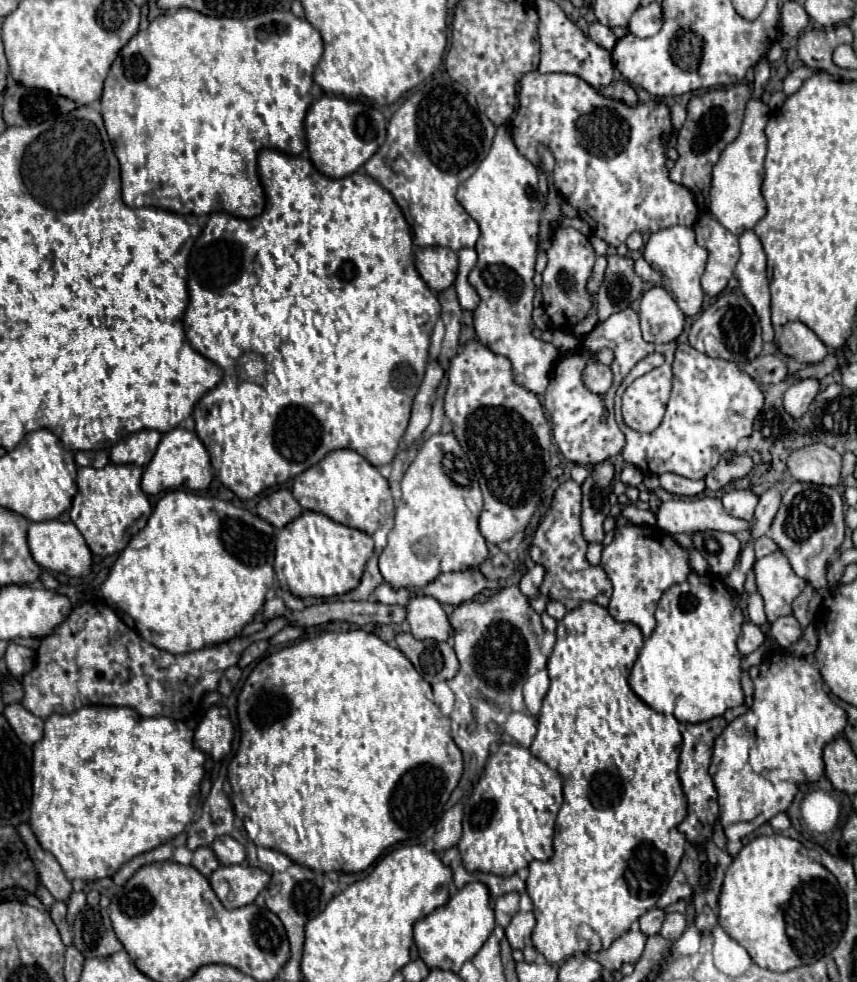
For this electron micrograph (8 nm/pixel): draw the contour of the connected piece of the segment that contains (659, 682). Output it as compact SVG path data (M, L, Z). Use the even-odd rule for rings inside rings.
M691 572L685 582L671 586L663 594L655 618L657 618L657 628L645 640L639 658L629 674L629 686L633 688L633 692L653 710L663 714L673 714L679 722L689 722L689 724L699 724L703 720L723 716L727 708L741 706L743 704L741 656L737 652L735 642L745 622L745 616L737 600L727 590L725 582L715 574L699 576Z

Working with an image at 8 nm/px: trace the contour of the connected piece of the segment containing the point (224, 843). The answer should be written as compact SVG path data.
M217 836L213 840L211 848L223 866L241 864L241 862L245 862L245 856L247 856L245 848L231 836Z

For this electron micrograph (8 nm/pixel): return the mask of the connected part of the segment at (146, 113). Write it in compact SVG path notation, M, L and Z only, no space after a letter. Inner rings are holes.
M179 8L175 12L167 12L157 16L147 30L141 30L135 34L127 46L119 52L117 60L111 66L111 72L105 80L103 96L101 96L101 106L103 106L103 120L105 128L111 140L117 142L115 154L121 164L121 182L123 182L123 202L131 208L143 208L143 206L153 206L161 208L167 212L175 212L181 216L193 214L211 214L211 212L225 212L235 218L253 218L259 216L265 208L265 196L257 180L257 152L261 146L265 148L275 148L285 154L301 154L305 150L307 138L305 138L305 128L303 120L307 114L307 108L313 102L311 96L311 86L313 86L313 70L319 64L323 54L323 40L321 34L307 22L297 18L293 12L285 10L275 10L275 12L265 12L253 18L213 18L205 16L201 12L189 10L189 8ZM171 190L177 190L177 198L171 198Z

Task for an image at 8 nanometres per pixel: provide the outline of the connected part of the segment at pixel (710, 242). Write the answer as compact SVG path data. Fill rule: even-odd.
M703 214L695 222L693 230L697 234L697 244L709 252L707 268L701 276L701 288L707 296L719 296L727 288L727 282L733 276L735 264L741 256L737 236L709 214Z

